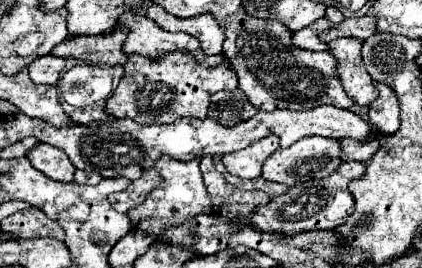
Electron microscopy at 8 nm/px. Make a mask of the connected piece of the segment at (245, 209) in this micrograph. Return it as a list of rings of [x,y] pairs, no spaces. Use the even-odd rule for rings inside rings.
[[[211,157],[201,159],[201,173],[205,187],[211,197],[213,211],[227,219],[247,217],[255,207],[269,203],[269,195],[263,191],[241,191],[225,181],[225,177],[215,169]]]

